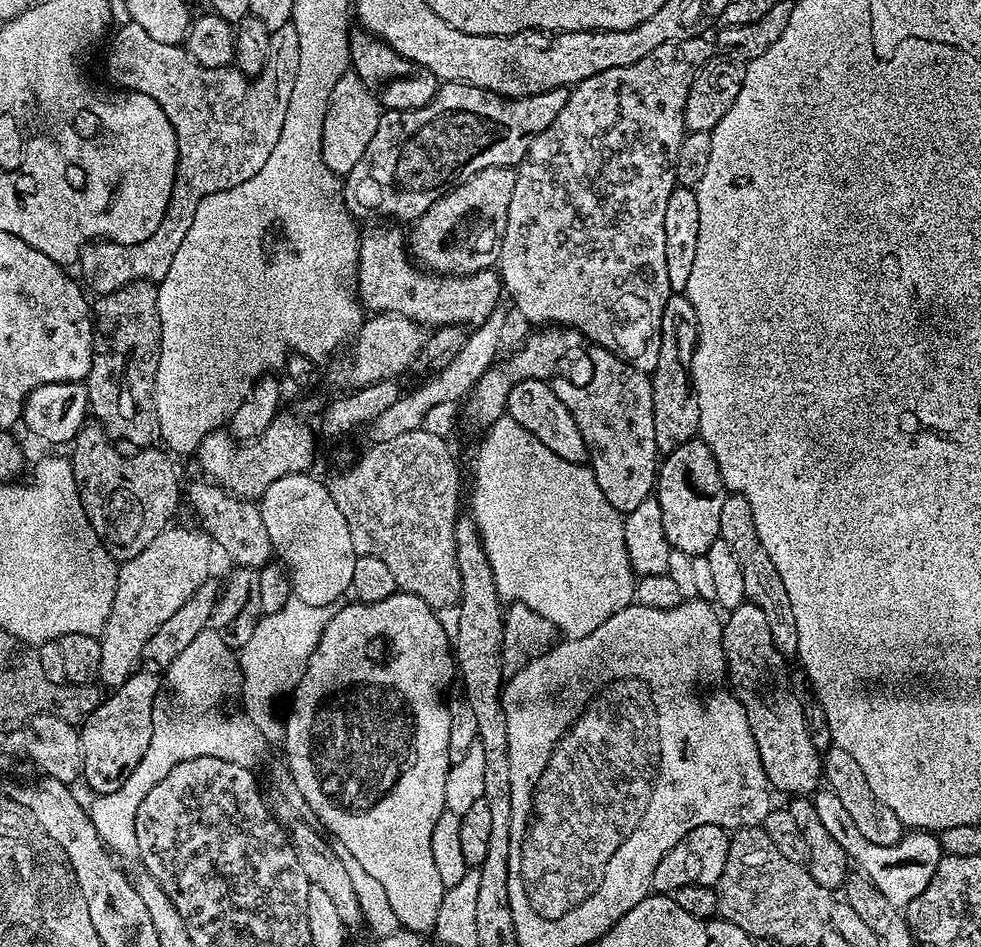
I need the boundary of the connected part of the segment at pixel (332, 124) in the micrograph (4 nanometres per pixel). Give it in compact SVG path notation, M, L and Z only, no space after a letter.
M349 68L338 78L330 98L327 99L326 117L322 128L322 158L332 173L344 178L358 164L366 146L378 130L378 122L383 116L380 101Z

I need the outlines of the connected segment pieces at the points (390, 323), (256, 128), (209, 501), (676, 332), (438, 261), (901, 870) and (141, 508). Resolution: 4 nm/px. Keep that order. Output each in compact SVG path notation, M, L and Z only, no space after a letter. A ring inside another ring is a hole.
M378 312L369 315L351 341L352 353L340 372L340 380L349 384L348 388L352 390L365 388L379 380L396 380L415 365L416 356L424 349L425 339L425 329L402 314Z
M124 22L124 25L117 30L116 37L112 40L112 45L108 48L108 76L116 83L114 85L127 90L129 93L135 94L141 92L142 94L150 94L150 98L154 98L154 102L158 102L158 106L162 106L162 110L166 110L166 118L170 118L170 126L174 126L174 134L178 142L178 158L176 159L176 181L172 187L172 197L168 203L168 212L162 218L158 230L154 230L154 234L150 234L150 238L146 238L141 244L115 244L109 240L102 240L86 245L80 252L78 269L80 268L81 273L79 272L79 275L82 277L82 280L82 275L84 275L85 281L83 280L83 283L89 289L92 287L94 290L93 293L96 294L115 292L116 289L125 288L128 284L132 284L136 280L146 280L149 282L164 280L166 278L166 270L170 270L170 262L174 262L174 254L178 254L178 246L182 246L182 238L186 238L186 230L194 218L194 210L198 210L198 202L215 192L230 190L234 186L246 182L246 178L254 178L254 174L258 174L258 170L262 170L266 158L270 158L270 150L274 150L274 145L278 142L278 134L282 134L282 122L286 122L286 110L290 106L290 94L294 91L294 82L298 78L298 30L292 24L287 24L286 26L278 26L278 30L272 32L272 37L270 38L270 58L266 58L266 66L262 69L260 75L248 81L242 78L241 73L237 72L235 67L207 69L206 66L202 66L196 60L192 60L180 44L154 42L154 38L150 38L150 34L146 34L146 30L142 30L142 26L131 22ZM220 84L232 84L233 88L232 112L228 112L224 116L224 120L228 124L220 124Z
M199 479L189 488L187 485L186 500L192 503L193 510L200 515L200 520L204 523L203 531L211 536L213 545L219 551L221 549L235 567L259 570L271 563L274 556L273 546L259 507L254 506L251 500L232 495L215 482Z
M673 294L668 297L666 310L662 310L658 366L650 374L652 401L654 402L654 442L656 451L667 454L678 450L687 440L697 439L698 402L692 391L692 350L696 339L696 315L687 296Z
M515 167L487 168L474 173L471 178L438 198L438 202L434 202L434 206L426 209L419 220L411 225L411 255L421 265L432 270L445 268L448 274L491 269L500 259L500 243L506 234L506 218L510 214L510 198L514 195L516 173Z
M820 790L811 797L814 810L818 812L818 822L826 826L827 832L846 850L849 861L856 864L859 871L874 886L878 886L883 896L890 901L890 906L904 910L926 886L930 886L930 878L934 878L934 870L938 870L941 858L940 837L928 830L908 830L894 846L874 846L874 842L866 842L866 837L858 831L858 825L850 819L850 814L842 807L838 794L830 790Z
M90 422L73 440L69 460L75 488L91 528L95 530L96 536L112 559L123 562L142 554L142 550L146 550L146 546L150 546L150 542L169 527L180 500L182 502L182 484L180 488L173 457L165 449L156 446L137 449L132 454L136 456L130 458L122 456L119 450L122 451L112 443L98 423Z

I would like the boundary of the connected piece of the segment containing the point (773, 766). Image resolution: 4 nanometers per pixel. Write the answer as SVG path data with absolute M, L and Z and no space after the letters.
M745 602L727 613L723 626L722 646L728 687L738 698L742 710L746 710L746 722L750 722L750 734L754 734L758 758L766 770L769 785L777 793L789 792L789 797L792 798L815 793L822 784L822 754L811 742L802 708L792 693L789 677L786 675L786 669L784 670L785 657L781 656L774 646L774 638L770 638L770 625L766 623L766 617L763 616L762 610L758 610L758 606Z

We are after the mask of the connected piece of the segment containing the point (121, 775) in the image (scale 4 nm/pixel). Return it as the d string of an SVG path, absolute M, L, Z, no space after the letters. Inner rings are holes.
M137 670L129 676L122 686L111 689L101 699L100 705L79 725L82 742L83 783L88 783L93 793L110 794L130 778L134 766L146 754L146 746L152 737L154 709L162 692L162 680L155 671ZM152 707L153 712L152 712Z

